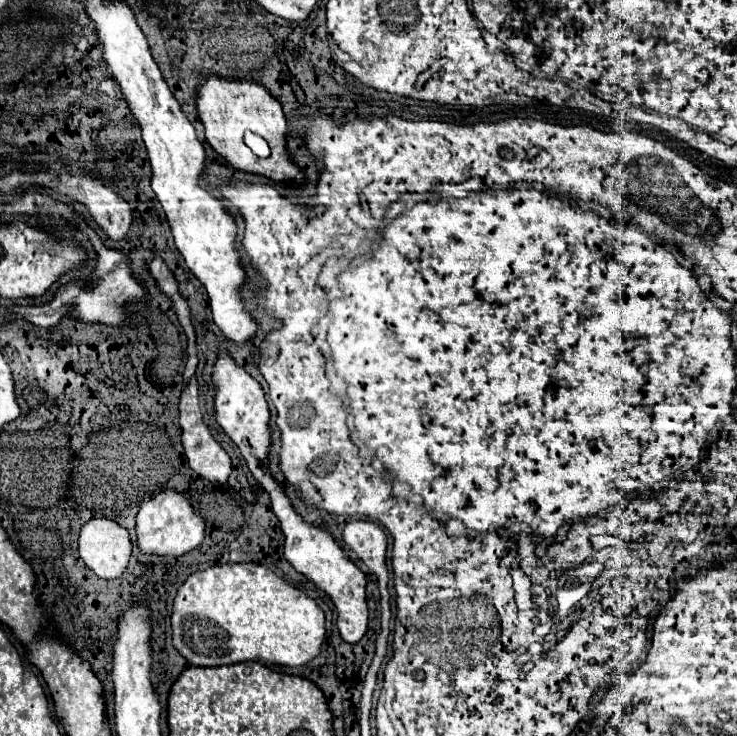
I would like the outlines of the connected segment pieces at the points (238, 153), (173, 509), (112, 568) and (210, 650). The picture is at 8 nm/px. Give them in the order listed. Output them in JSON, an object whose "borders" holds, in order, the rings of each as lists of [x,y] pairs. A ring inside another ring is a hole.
{"borders":[[[[209,75],[205,83],[199,87],[197,109],[201,121],[205,125],[205,135],[209,145],[215,149],[219,157],[223,157],[235,171],[245,171],[253,175],[263,175],[273,183],[283,185],[303,185],[305,173],[299,165],[295,165],[287,151],[287,119],[283,115],[281,105],[269,95],[269,91],[259,83],[247,81],[227,81],[217,75]],[[251,129],[253,133],[261,135],[269,147],[271,157],[261,159],[251,153],[251,149],[243,143],[243,133]]],[[[165,489],[165,491],[153,495],[149,501],[145,501],[139,507],[137,537],[139,537],[139,547],[143,553],[179,557],[201,545],[201,541],[205,537],[205,523],[195,513],[191,501],[183,493],[179,493],[175,489]]],[[[91,519],[81,529],[79,555],[97,577],[117,579],[129,565],[129,533],[111,519]]],[[[229,563],[197,571],[179,587],[173,615],[173,645],[199,667],[243,661],[299,667],[315,659],[325,639],[323,609],[259,563]]]]}

